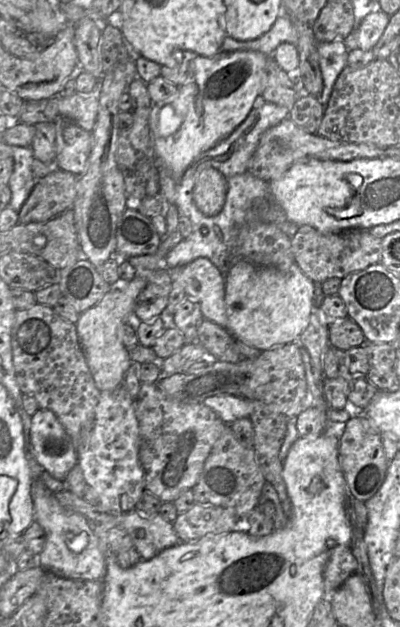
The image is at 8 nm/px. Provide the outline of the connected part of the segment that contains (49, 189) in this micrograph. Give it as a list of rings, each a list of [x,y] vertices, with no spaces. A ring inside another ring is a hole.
[[[60,169],[38,179],[19,211],[19,224],[46,222],[73,208],[78,176]]]

